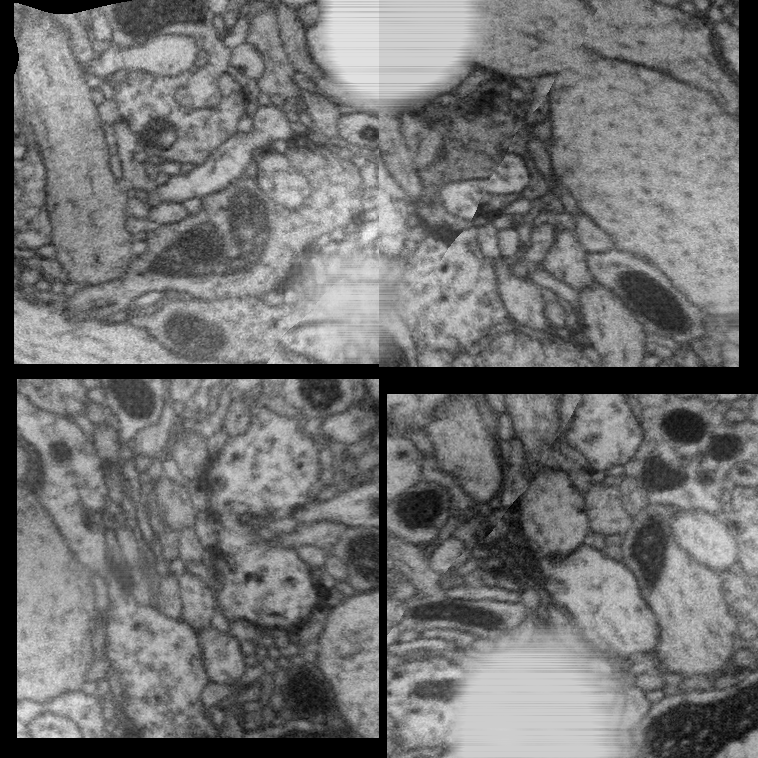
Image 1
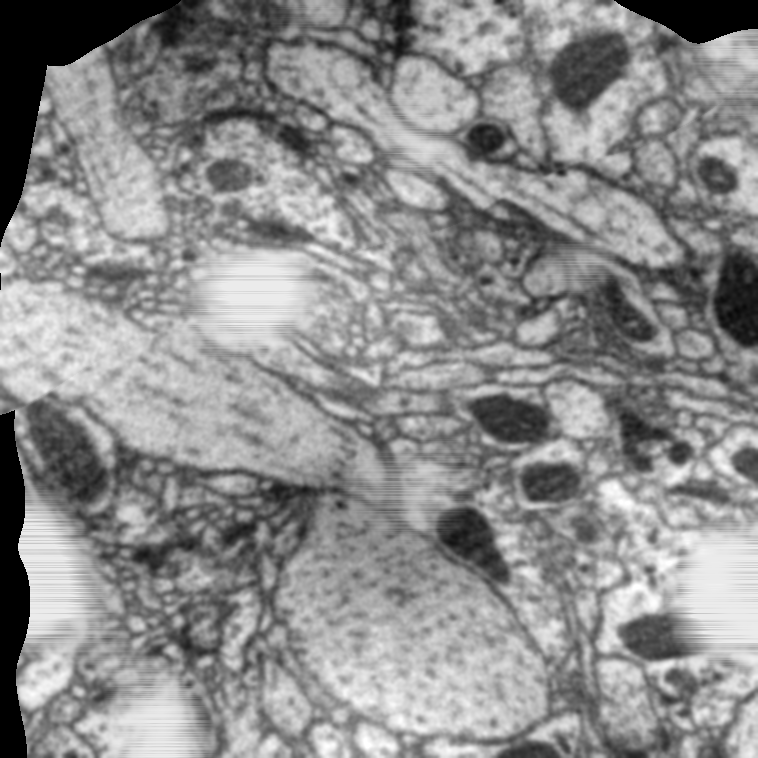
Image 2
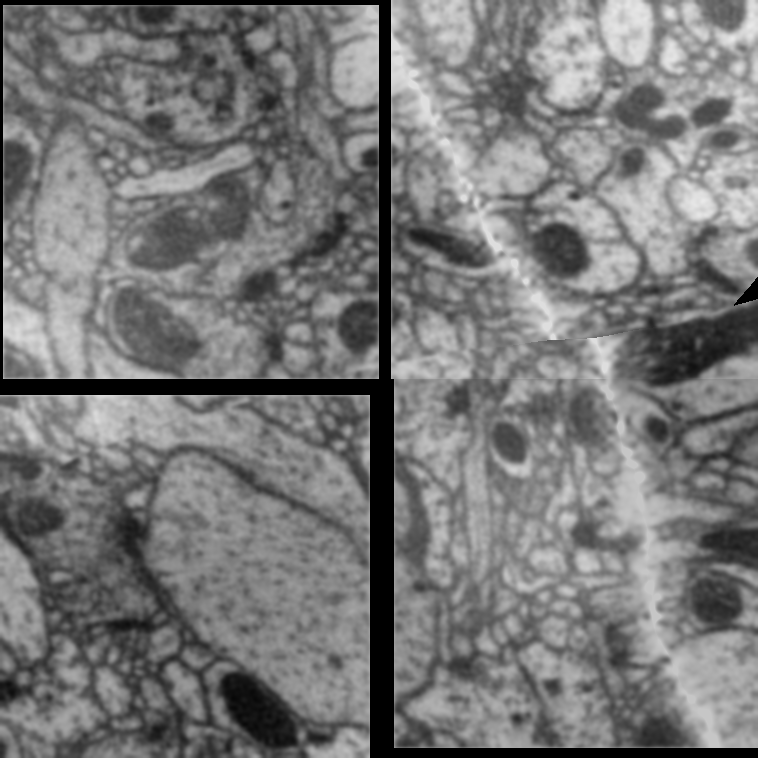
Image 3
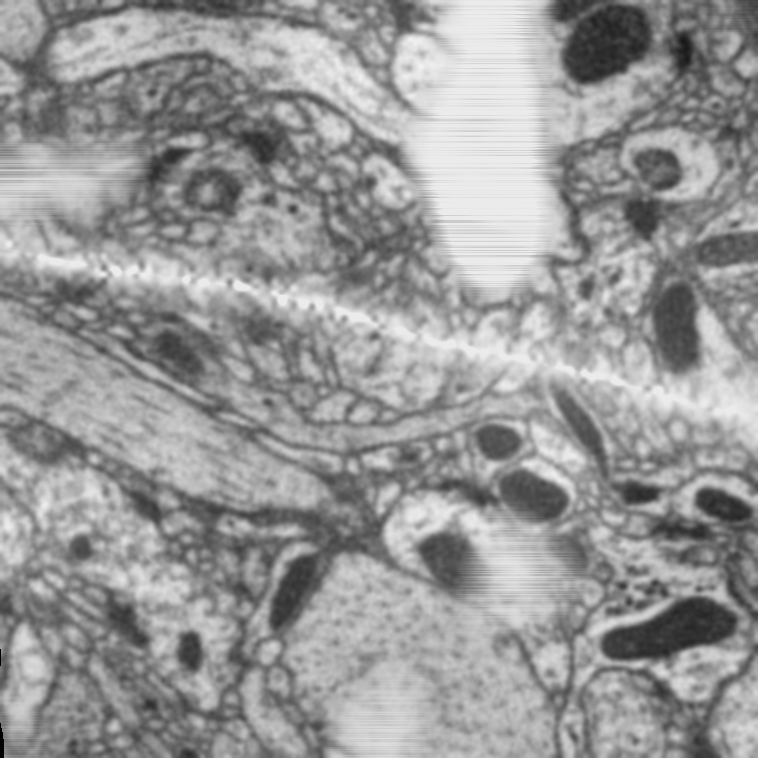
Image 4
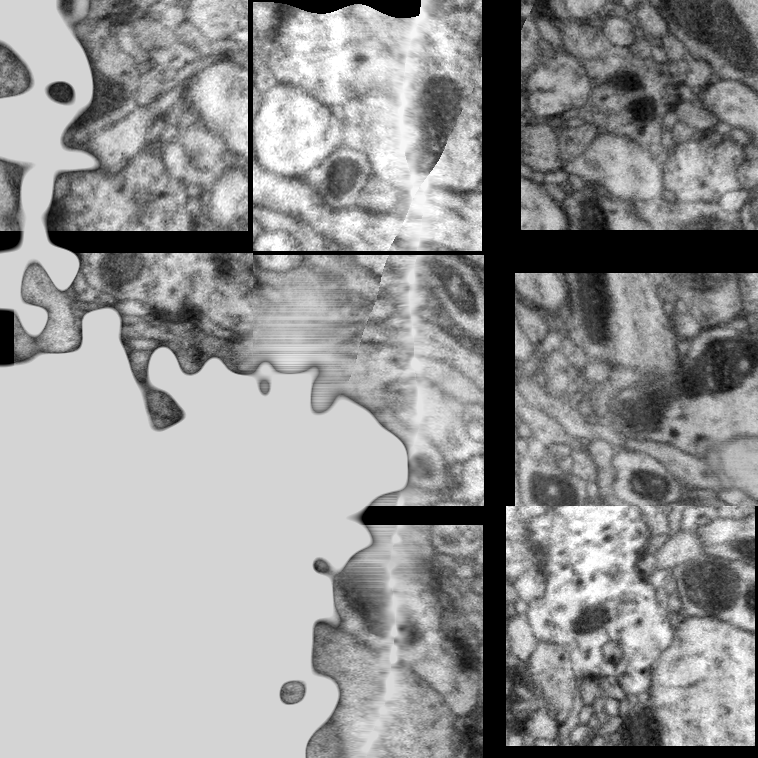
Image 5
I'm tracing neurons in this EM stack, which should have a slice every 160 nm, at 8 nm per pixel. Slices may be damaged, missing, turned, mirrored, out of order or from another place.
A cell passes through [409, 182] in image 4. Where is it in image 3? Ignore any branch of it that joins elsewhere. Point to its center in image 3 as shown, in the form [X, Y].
[369, 155]

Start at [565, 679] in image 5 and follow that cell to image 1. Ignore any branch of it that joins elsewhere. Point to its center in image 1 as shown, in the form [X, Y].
[198, 599]

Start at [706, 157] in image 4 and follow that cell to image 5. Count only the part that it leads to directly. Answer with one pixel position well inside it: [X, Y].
[617, 164]

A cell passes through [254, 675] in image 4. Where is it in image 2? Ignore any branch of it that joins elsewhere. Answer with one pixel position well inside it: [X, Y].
[280, 697]

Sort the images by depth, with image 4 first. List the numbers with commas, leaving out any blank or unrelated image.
4, 2, 5, 1, 3

